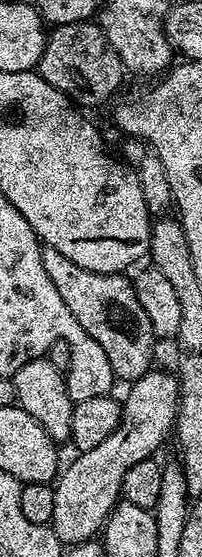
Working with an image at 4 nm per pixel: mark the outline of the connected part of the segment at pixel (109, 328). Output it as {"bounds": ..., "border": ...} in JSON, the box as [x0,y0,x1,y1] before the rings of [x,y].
{"bounds":[43,246,157,380],"border":[[[43,246],[43,263],[49,280],[53,280],[57,292],[61,292],[61,300],[65,300],[65,308],[69,308],[77,324],[81,324],[81,328],[101,344],[116,379],[134,380],[152,369],[151,357],[155,354],[157,335],[137,298],[134,281],[126,278],[126,273],[89,272],[73,264],[69,256],[61,256],[61,252],[52,246]]]}

